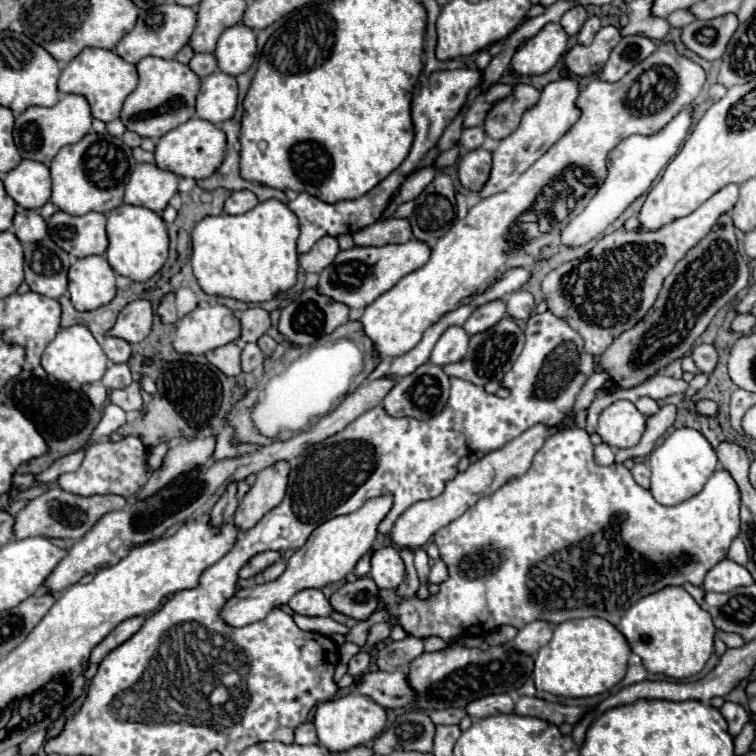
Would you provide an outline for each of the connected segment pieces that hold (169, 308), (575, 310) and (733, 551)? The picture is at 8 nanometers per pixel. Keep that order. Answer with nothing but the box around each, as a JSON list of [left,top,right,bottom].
[[158,292,180,324],[542,184,738,356],[728,538,746,564]]

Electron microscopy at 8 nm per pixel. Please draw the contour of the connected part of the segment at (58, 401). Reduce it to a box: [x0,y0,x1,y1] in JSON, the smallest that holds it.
[2,370,102,474]

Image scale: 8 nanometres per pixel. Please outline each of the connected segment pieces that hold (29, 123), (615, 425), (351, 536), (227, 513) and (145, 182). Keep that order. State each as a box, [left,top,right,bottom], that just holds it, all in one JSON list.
[[14,94,92,166],[596,400,646,448],[222,496,392,626],[210,484,238,528],[124,164,178,214]]

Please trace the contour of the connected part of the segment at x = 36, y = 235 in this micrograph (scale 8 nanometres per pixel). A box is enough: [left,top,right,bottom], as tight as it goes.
[14,208,46,244]

